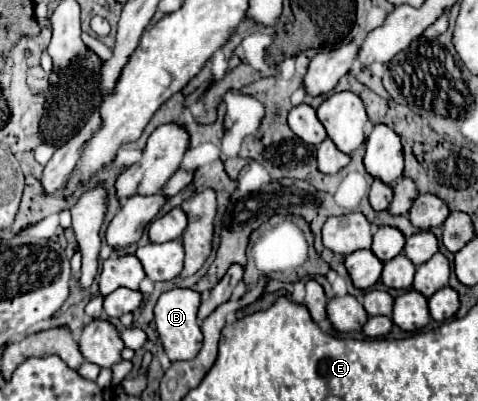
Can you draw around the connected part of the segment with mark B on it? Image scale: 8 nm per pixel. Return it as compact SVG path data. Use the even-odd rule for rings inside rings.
M171 288L171 290L163 292L159 296L159 300L157 300L157 306L155 306L155 328L157 328L159 340L163 342L165 354L169 356L171 362L191 360L201 350L203 334L201 334L201 328L199 328L199 322L197 322L199 300L201 300L201 294L191 290L191 288Z

